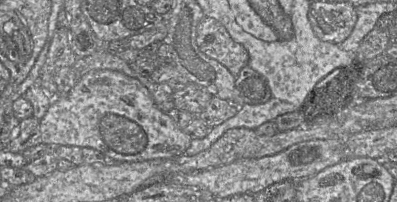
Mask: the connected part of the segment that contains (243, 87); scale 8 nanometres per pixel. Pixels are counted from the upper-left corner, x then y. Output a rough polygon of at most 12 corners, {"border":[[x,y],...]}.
{"border":[[249,65],[236,78],[237,107],[272,97],[265,77]]}

